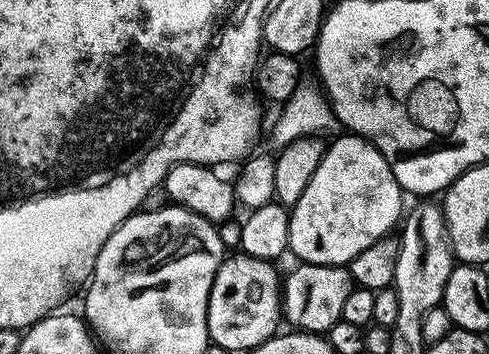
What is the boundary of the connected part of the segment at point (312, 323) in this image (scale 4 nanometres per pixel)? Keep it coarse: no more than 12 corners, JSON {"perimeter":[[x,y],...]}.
{"perimeter":[[302,263],[285,276],[291,328],[328,333],[356,284],[345,266]]}

